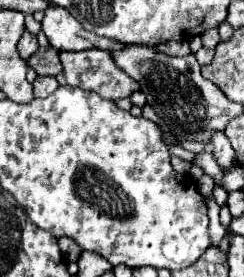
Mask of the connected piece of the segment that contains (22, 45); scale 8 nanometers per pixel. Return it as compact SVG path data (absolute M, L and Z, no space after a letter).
M24 33L22 35L22 39L18 41L18 53L20 53L20 57L24 59L24 61L28 61L30 59L30 55L34 53L38 49L38 41L36 41L36 35L32 35L32 33Z

